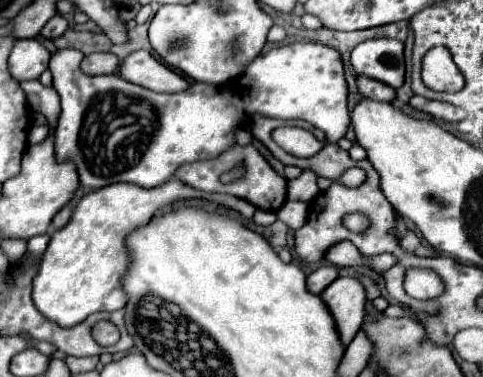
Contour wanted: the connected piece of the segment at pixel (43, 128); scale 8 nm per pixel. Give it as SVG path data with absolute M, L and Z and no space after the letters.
M48 125L33 126L27 136L27 142L30 145L38 144L40 141L44 141L48 135Z

